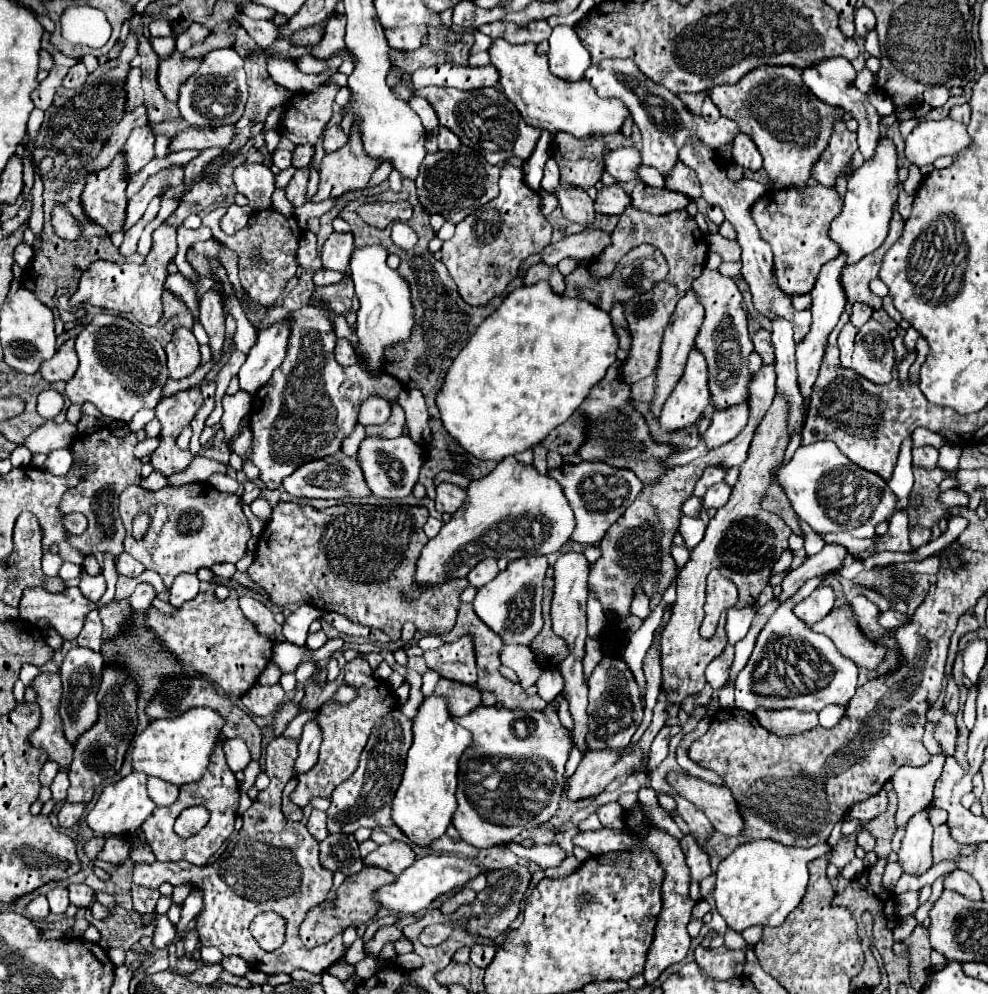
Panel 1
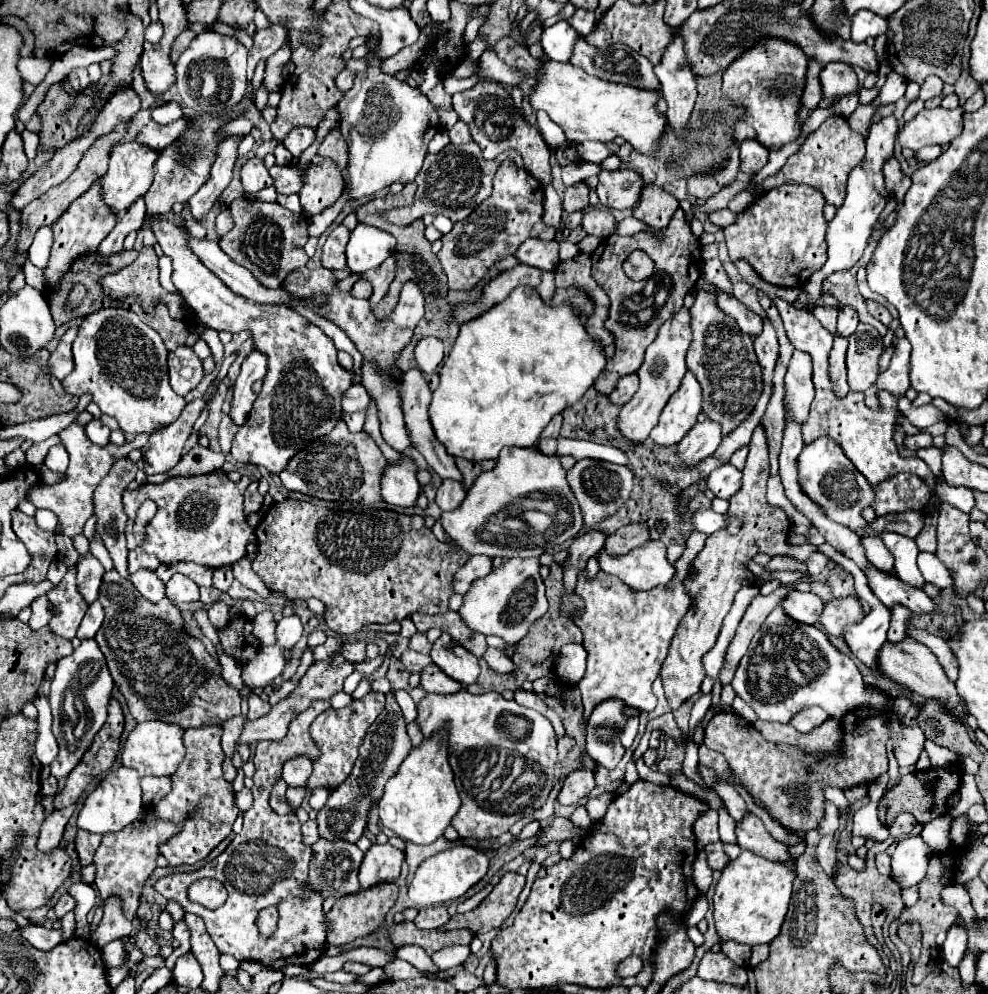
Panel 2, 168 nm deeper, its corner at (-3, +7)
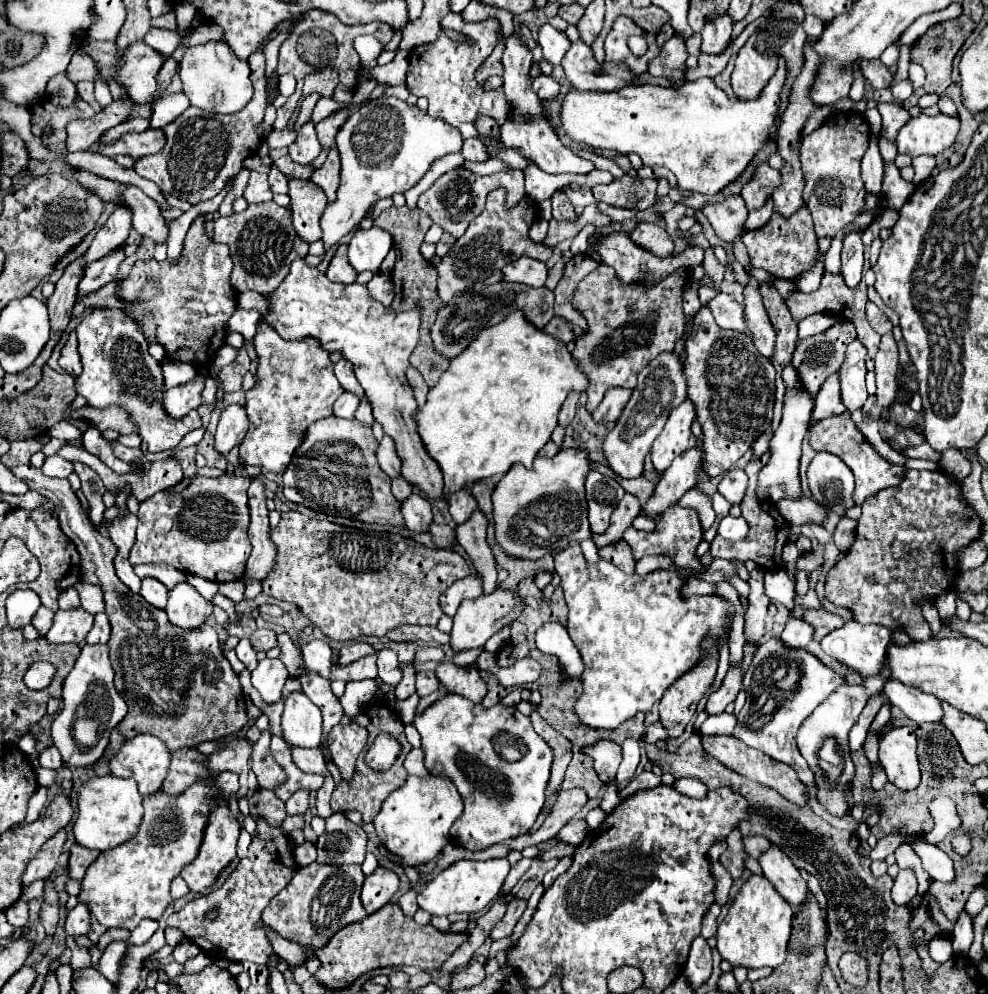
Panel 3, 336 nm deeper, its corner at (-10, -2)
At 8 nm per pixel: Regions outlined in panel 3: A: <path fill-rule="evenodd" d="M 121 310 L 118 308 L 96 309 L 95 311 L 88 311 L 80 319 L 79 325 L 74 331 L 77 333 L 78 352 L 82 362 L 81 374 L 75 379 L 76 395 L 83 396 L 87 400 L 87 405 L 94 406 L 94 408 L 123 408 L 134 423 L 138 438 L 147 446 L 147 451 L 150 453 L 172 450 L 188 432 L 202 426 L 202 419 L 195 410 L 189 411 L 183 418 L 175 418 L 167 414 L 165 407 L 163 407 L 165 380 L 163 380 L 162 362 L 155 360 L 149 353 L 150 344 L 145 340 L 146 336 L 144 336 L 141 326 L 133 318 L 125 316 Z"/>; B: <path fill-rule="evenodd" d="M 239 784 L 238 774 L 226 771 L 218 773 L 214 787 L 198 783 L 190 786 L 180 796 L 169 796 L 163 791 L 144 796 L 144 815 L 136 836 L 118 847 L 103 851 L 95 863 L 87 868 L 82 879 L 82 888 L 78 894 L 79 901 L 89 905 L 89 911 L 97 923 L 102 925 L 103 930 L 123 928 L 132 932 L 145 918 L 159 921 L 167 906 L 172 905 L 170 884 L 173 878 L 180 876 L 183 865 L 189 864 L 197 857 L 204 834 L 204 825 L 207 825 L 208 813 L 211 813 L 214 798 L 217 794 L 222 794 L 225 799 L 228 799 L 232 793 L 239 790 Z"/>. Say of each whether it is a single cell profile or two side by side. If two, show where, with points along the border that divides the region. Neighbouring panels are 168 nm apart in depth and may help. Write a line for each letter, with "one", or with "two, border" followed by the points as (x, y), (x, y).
A: one
B: one

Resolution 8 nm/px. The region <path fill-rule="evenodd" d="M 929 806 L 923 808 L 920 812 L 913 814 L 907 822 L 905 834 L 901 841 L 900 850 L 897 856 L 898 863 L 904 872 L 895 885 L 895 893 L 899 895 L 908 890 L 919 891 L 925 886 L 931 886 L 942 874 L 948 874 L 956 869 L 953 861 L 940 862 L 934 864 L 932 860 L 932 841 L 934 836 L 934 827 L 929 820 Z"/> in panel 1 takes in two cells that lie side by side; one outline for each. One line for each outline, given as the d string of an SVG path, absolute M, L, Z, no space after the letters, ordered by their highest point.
M929 806L913 814L907 822L905 834L897 856L904 873L924 874L934 864L932 841L934 827L929 820Z
M945 861L933 864L924 874L904 873L895 885L895 893L899 895L908 890L919 891L925 886L931 886L942 874L948 874L954 869L956 864L953 861Z

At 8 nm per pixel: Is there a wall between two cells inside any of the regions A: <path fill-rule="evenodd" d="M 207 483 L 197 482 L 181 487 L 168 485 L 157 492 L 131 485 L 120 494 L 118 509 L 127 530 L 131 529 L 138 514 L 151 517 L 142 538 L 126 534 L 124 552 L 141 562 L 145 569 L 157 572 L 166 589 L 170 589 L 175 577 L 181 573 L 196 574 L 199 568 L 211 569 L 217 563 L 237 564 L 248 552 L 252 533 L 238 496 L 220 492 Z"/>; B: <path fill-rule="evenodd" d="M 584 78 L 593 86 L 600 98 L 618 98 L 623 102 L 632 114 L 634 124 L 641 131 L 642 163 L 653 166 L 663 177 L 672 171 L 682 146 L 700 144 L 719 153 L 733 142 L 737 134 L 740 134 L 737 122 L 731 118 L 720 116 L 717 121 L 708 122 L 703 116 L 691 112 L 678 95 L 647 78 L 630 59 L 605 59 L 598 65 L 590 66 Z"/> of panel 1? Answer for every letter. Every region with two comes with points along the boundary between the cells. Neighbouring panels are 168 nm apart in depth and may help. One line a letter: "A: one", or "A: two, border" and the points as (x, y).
A: one
B: one

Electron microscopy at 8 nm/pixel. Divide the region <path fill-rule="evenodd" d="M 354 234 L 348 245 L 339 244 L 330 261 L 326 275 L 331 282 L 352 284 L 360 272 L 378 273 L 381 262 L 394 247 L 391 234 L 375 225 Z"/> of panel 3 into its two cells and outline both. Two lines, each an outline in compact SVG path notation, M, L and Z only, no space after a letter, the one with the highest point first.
M372 226L369 230L358 229L348 244L349 263L357 273L378 273L381 262L394 247L389 232Z
M339 244L330 262L326 275L331 282L341 284L352 284L356 282L358 273L352 268L351 263L349 263L347 244Z

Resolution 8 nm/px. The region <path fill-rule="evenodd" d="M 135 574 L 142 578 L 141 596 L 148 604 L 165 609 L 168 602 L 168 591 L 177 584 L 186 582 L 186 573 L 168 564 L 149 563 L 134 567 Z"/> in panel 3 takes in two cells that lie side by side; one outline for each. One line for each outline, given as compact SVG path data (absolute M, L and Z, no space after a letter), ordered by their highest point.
M149 563L134 567L139 578L155 578L171 591L177 584L186 582L186 573L177 570L168 564Z
M144 578L140 587L141 596L145 598L148 604L159 609L165 609L168 602L168 589L155 578Z

